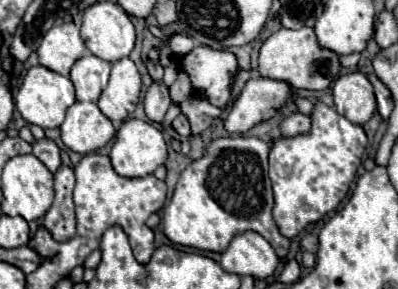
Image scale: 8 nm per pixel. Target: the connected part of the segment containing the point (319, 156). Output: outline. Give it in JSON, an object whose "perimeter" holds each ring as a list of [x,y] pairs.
{"perimeter":[[[323,102],[315,104],[315,110],[311,112],[313,128],[307,136],[295,136],[295,138],[277,138],[271,152],[269,152],[269,178],[273,182],[275,192],[275,208],[273,218],[281,230],[283,236],[295,238],[307,224],[321,220],[325,214],[335,210],[339,202],[347,196],[349,184],[355,178],[355,172],[361,164],[361,156],[367,146],[367,136],[359,124],[351,124],[345,116],[341,116],[335,108],[329,108]]]}

